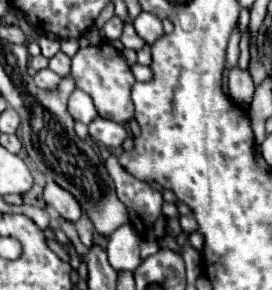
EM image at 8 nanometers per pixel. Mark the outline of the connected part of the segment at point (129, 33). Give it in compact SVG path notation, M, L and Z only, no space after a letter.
M131 22L125 24L125 28L123 28L123 36L121 36L121 42L123 42L125 48L131 48L131 50L135 50L135 52L139 52L139 50L145 46L145 40L141 40L141 38L137 36L137 32L135 32L135 28L133 28Z

